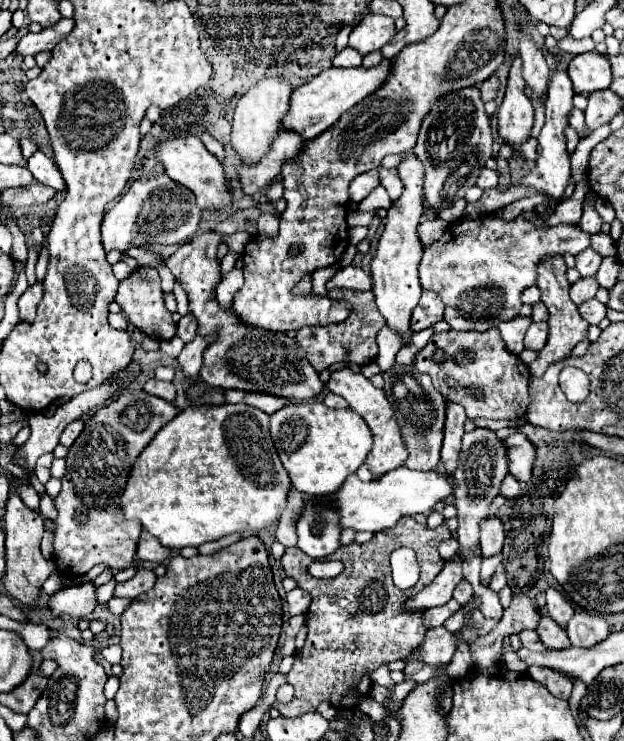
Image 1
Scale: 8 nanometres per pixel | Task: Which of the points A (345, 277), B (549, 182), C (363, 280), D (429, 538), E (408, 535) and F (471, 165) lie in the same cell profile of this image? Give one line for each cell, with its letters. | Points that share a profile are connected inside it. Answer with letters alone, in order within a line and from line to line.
A C
B
D E
F

